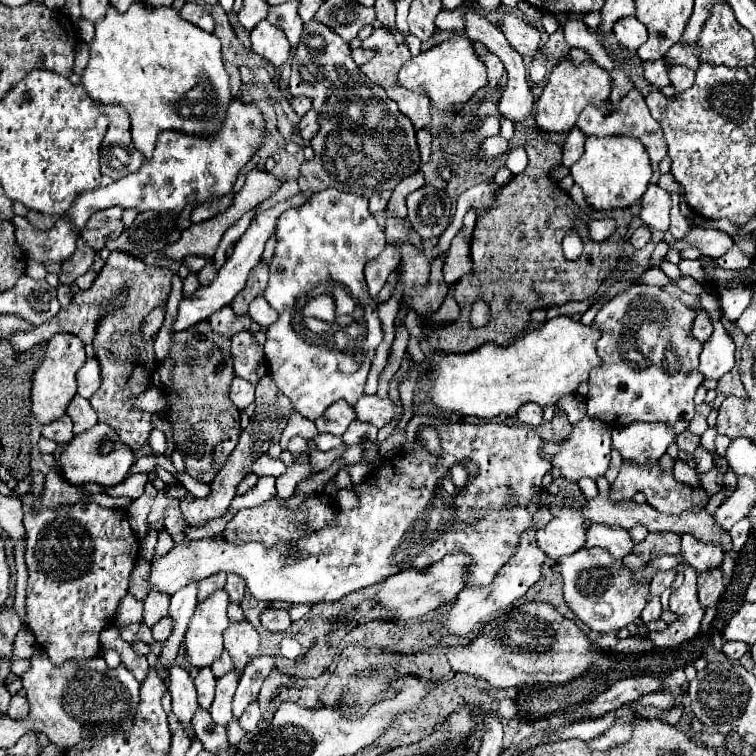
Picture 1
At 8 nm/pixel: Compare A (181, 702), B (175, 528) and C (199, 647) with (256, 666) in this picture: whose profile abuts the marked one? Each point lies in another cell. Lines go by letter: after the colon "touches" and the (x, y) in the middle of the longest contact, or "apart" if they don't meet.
A: apart
B: apart
C: apart

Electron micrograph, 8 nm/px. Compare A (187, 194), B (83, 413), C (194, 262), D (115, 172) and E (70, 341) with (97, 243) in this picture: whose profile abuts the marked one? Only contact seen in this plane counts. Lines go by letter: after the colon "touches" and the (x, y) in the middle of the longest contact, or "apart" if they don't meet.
A: touches (101, 209)
B: apart
C: apart
D: apart
E: apart

